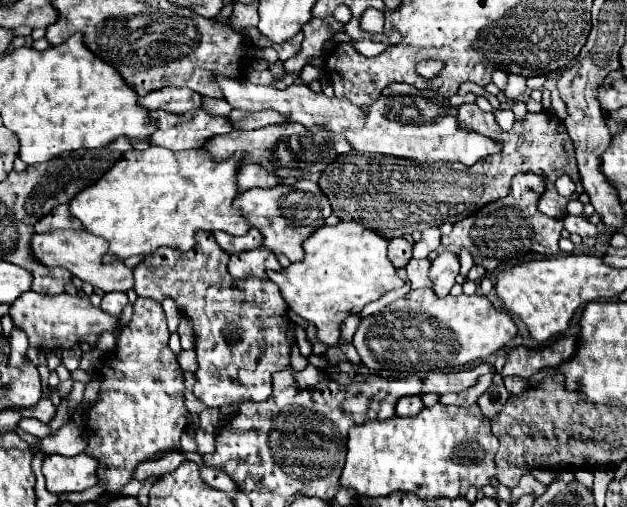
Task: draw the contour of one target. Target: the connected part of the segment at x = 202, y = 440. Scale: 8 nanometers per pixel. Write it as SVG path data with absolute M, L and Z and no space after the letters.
M198 429L198 431L196 431L196 447L198 447L198 453L200 453L200 455L210 455L210 453L214 453L214 449L216 449L216 445L214 445L214 435Z

